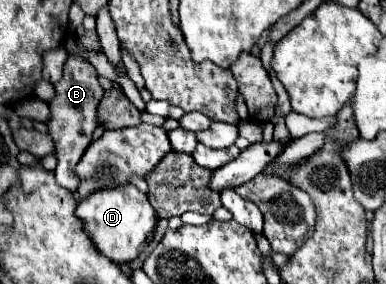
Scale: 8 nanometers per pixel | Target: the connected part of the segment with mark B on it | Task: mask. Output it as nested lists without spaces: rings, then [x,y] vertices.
[[[68,55],[68,61],[64,65],[64,77],[54,85],[54,89],[56,89],[56,97],[50,101],[52,117],[48,121],[50,135],[56,143],[56,157],[58,157],[58,167],[54,175],[60,187],[68,189],[70,193],[76,193],[80,185],[80,177],[76,175],[76,165],[92,141],[92,131],[96,129],[96,107],[104,91],[98,85],[96,69],[78,55]]]

